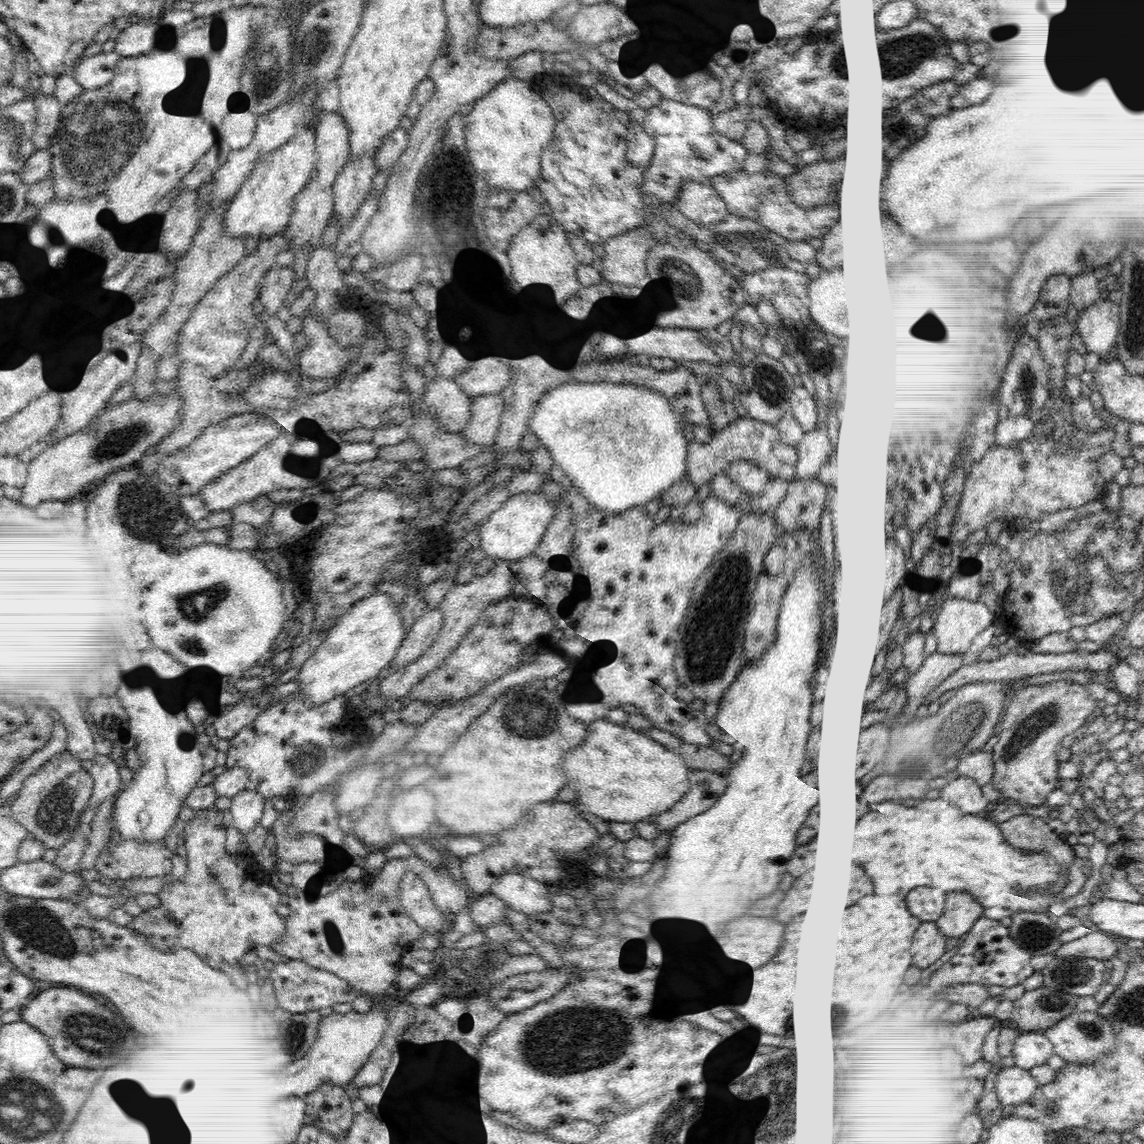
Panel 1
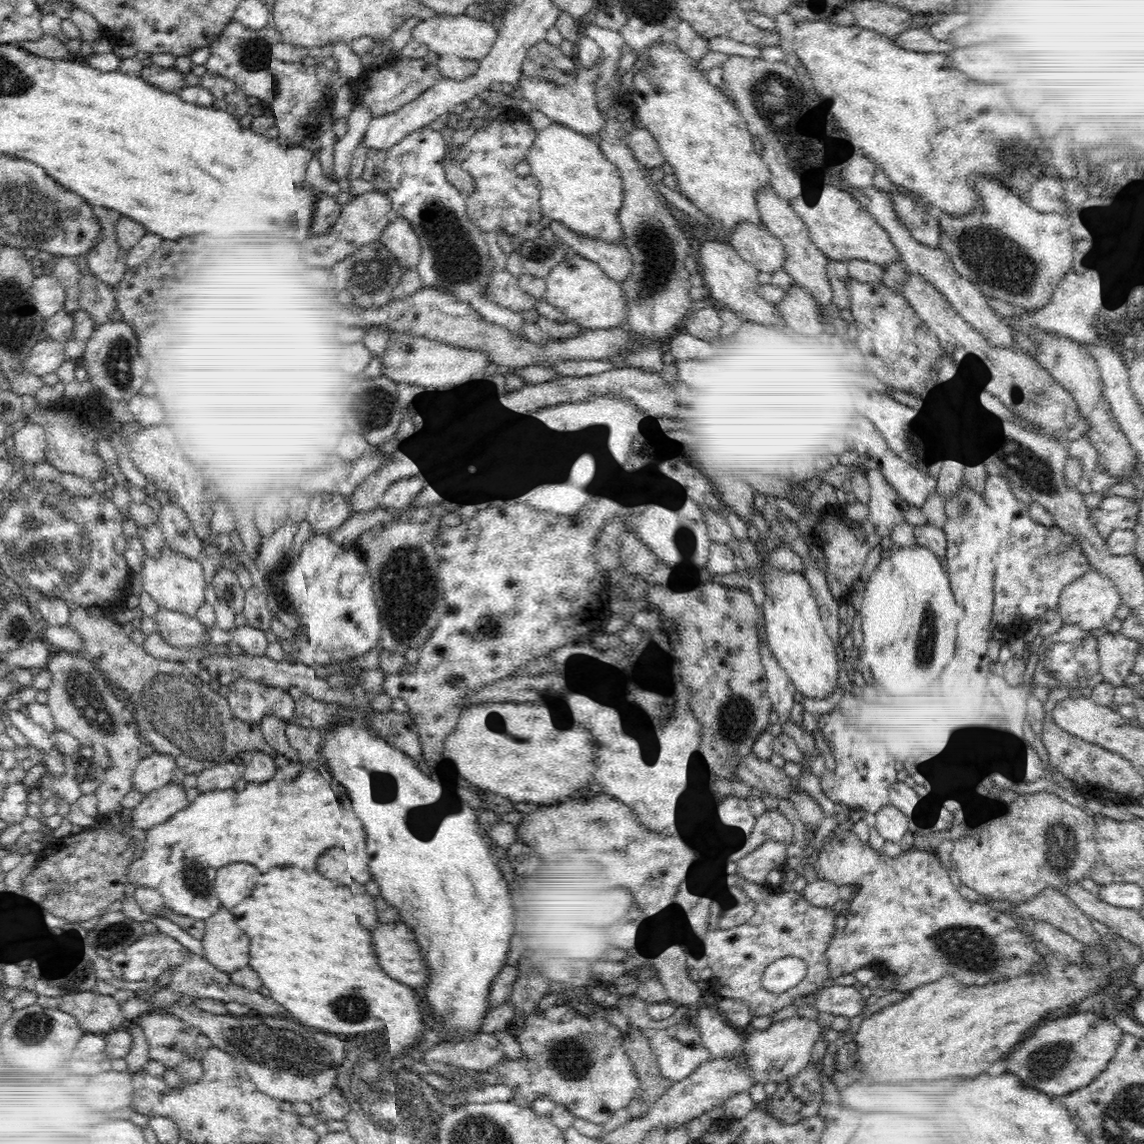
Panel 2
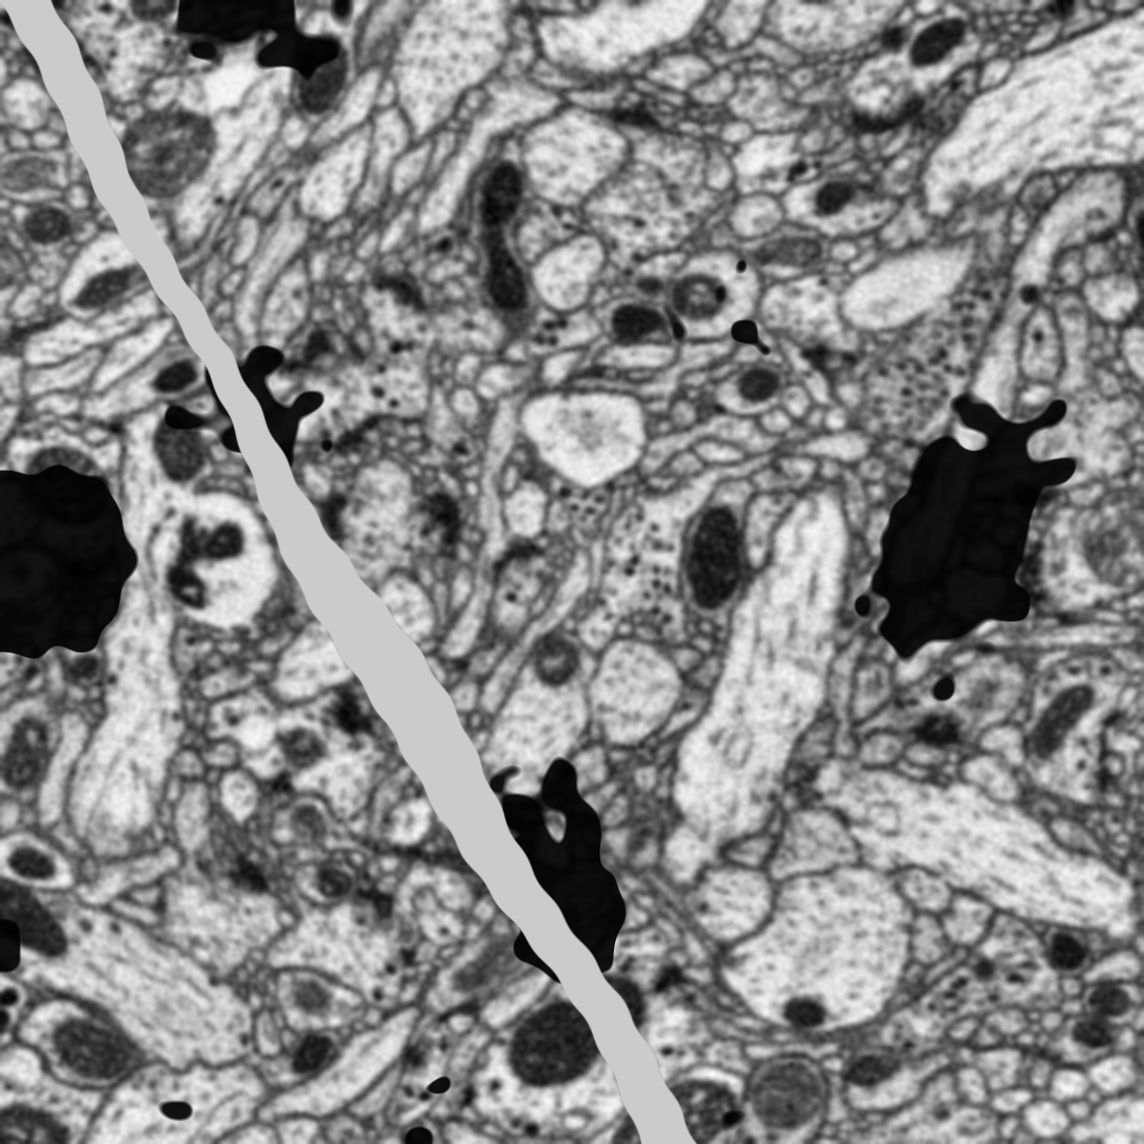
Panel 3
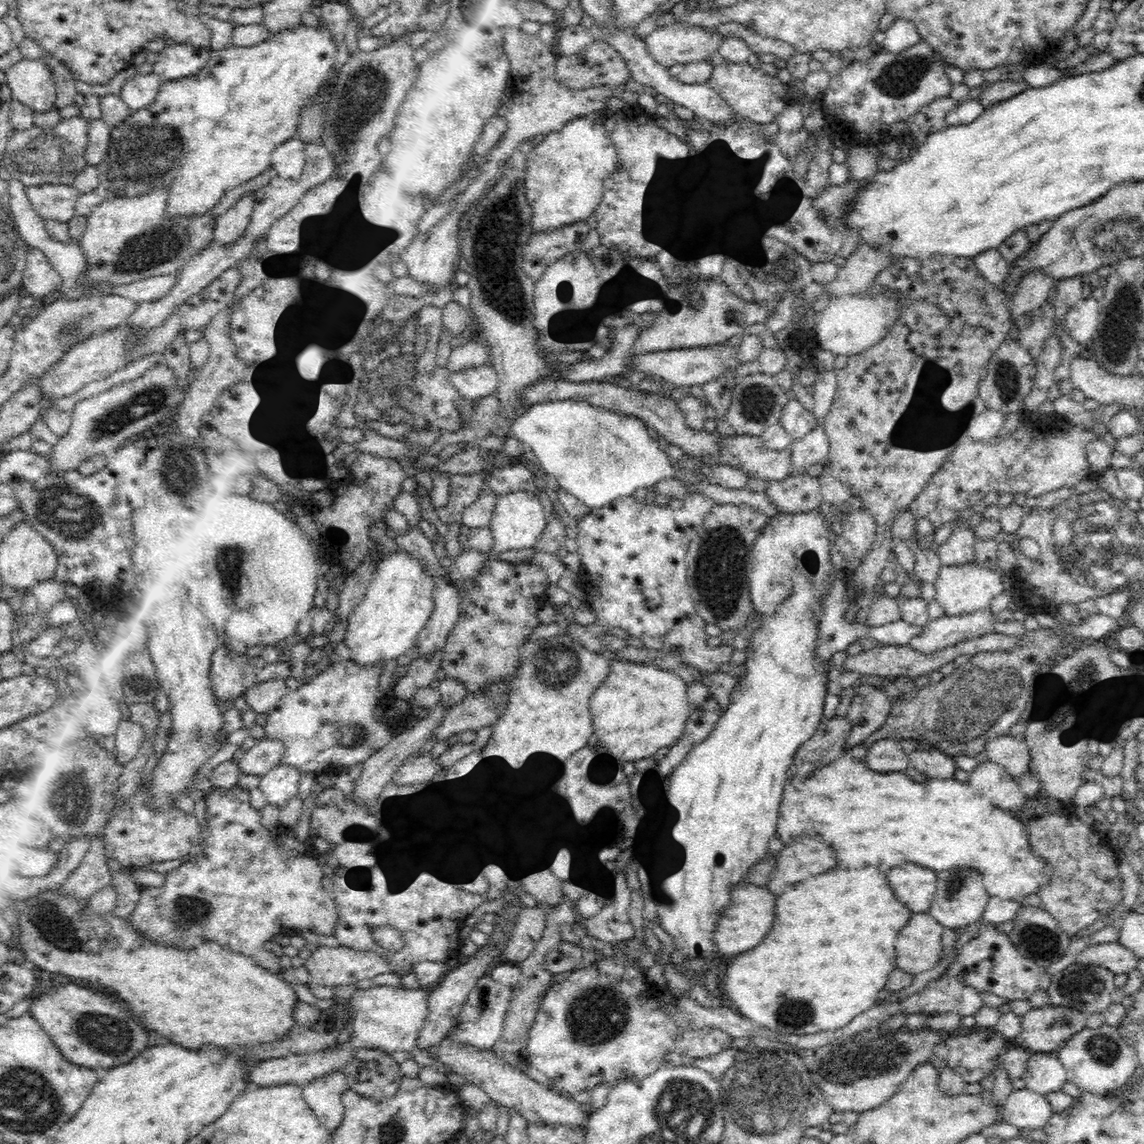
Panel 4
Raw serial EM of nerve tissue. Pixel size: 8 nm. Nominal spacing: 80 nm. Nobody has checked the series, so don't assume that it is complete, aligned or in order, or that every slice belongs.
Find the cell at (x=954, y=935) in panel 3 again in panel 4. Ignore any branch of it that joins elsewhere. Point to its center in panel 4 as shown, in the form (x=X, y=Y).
(x=963, y=898)

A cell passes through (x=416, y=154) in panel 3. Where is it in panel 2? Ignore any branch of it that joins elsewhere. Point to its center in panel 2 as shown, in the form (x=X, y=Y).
(x=757, y=247)

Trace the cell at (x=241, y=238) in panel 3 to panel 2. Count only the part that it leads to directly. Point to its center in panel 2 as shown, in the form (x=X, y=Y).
(x=919, y=219)

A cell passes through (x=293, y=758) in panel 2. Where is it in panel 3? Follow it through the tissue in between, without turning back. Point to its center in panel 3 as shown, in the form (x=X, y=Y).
(x=871, y=690)

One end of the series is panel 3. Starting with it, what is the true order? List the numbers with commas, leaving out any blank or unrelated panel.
3, 1, 4, 2

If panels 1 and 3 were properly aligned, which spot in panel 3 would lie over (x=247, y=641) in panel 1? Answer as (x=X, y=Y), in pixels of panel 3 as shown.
(x=240, y=603)

